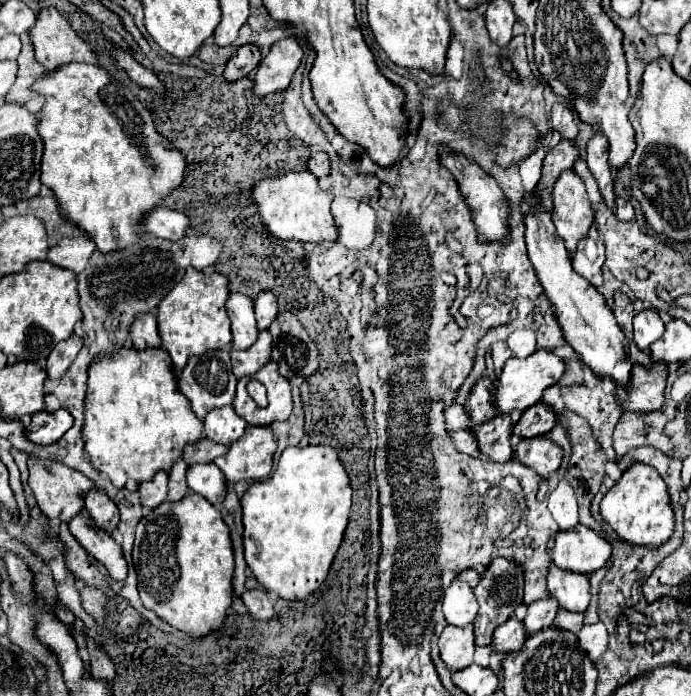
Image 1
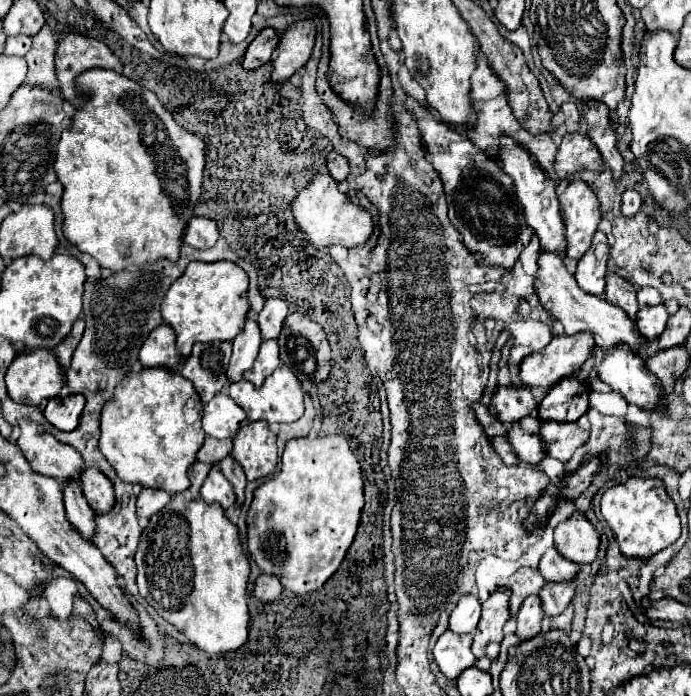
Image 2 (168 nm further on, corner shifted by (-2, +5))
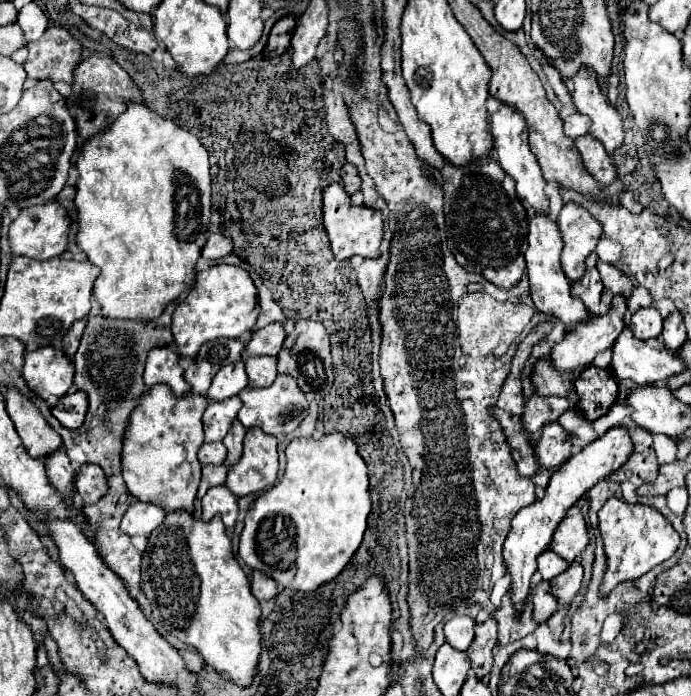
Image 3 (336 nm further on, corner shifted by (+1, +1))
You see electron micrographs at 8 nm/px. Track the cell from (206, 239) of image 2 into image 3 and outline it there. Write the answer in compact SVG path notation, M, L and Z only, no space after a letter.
M209 234L207 242L205 242L203 250L201 250L201 256L207 258L207 260L215 260L215 258L223 258L223 256L231 254L231 250L233 250L233 244L231 244L231 240L227 236Z

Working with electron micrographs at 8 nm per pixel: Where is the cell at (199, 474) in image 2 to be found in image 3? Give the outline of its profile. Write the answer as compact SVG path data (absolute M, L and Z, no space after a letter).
M203 466L203 476L199 482L199 490L197 490L197 498L203 498L203 494L217 484L223 484L227 478L227 468L221 466Z

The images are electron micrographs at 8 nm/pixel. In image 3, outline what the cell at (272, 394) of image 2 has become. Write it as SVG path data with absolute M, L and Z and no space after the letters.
M277 374L275 382L267 388L245 388L239 392L239 398L243 402L239 410L239 422L245 428L259 426L263 432L273 434L277 438L291 434L299 426L299 422L307 416L307 408L309 408L305 394L297 386L297 380L287 374Z

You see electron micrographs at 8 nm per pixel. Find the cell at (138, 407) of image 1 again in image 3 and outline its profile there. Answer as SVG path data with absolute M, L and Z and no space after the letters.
M155 384L141 394L139 404L129 416L121 450L123 478L137 500L157 504L165 508L165 512L173 512L177 508L193 510L197 482L201 478L197 450L203 444L201 416L205 406L205 396L193 392L177 396L167 384Z

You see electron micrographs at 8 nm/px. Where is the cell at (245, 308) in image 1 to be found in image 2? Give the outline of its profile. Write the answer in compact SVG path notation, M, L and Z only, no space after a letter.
M248 318L244 330L232 340L234 350L232 350L232 358L228 364L228 380L230 382L242 380L244 372L252 368L258 348L260 348L260 342L262 342L262 338L260 338L258 324L252 322L252 318Z

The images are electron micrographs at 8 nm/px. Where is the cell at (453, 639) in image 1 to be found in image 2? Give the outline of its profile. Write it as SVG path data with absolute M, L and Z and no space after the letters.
M446 630L436 646L434 646L434 660L440 668L440 672L448 678L448 680L456 680L466 668L474 666L476 658L470 650L472 644L472 636L470 634L454 634L450 630Z

